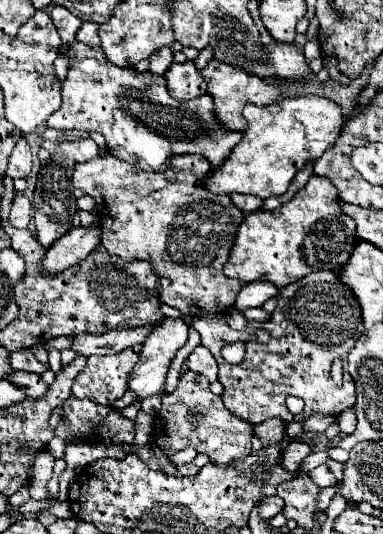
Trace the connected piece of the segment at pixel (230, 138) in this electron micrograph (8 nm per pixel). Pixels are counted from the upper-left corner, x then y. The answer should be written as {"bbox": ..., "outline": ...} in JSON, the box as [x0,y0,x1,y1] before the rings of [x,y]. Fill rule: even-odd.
{"bbox":[49,42,241,172],"outline":[[[75,42],[71,48],[63,46],[59,54],[71,60],[71,68],[63,82],[63,104],[49,116],[49,128],[99,132],[107,140],[109,154],[153,172],[165,172],[177,154],[199,154],[217,168],[229,150],[233,150],[233,144],[241,140],[241,134],[217,124],[213,100],[205,94],[197,100],[177,102],[169,96],[163,76],[117,68],[105,60],[101,48],[89,48],[81,42]]]}

